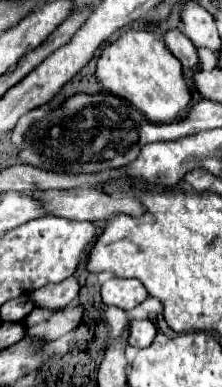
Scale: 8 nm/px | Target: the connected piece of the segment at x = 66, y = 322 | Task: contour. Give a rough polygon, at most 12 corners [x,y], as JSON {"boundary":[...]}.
{"boundary":[[79,304],[61,312],[33,308],[23,326],[27,338],[57,340],[77,328]]}

